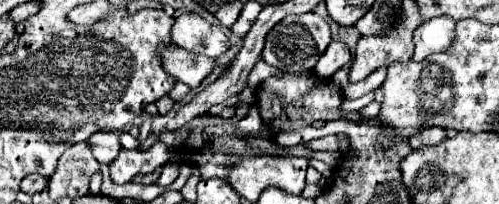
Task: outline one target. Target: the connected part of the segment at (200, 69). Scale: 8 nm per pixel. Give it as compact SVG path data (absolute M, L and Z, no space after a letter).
M162 45L160 53L162 53L162 65L166 73L186 83L188 87L198 87L200 81L214 67L214 59L206 55L188 53L186 49L176 47L176 45Z

